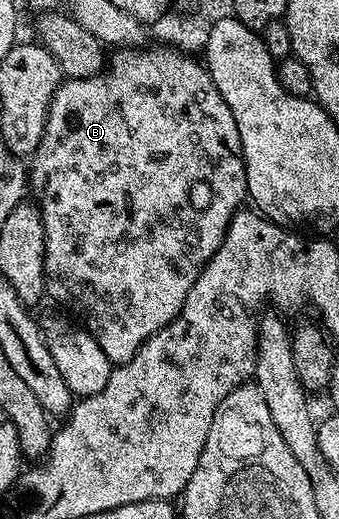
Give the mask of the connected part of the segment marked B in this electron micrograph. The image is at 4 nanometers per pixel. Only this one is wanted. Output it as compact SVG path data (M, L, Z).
M165 44L153 47L154 50L118 49L114 53L117 55L108 59L104 72L92 74L89 78L66 77L53 93L47 112L47 124L43 128L43 140L37 151L31 155L30 162L33 163L28 163L27 166L28 189L41 193L39 209L45 233L46 295L65 306L74 306L85 317L84 329L95 336L99 348L107 352L110 362L114 364L132 360L135 352L139 352L139 348L148 338L171 324L171 320L175 320L175 316L181 313L187 300L187 292L191 292L195 280L199 280L203 268L211 260L211 256L215 256L219 244L223 244L229 222L242 209L247 198L247 172L239 128L235 128L235 116L231 116L231 108L227 108L223 96L219 96L219 88L215 88L209 69L205 67L204 61L198 60L192 53L185 53Z

